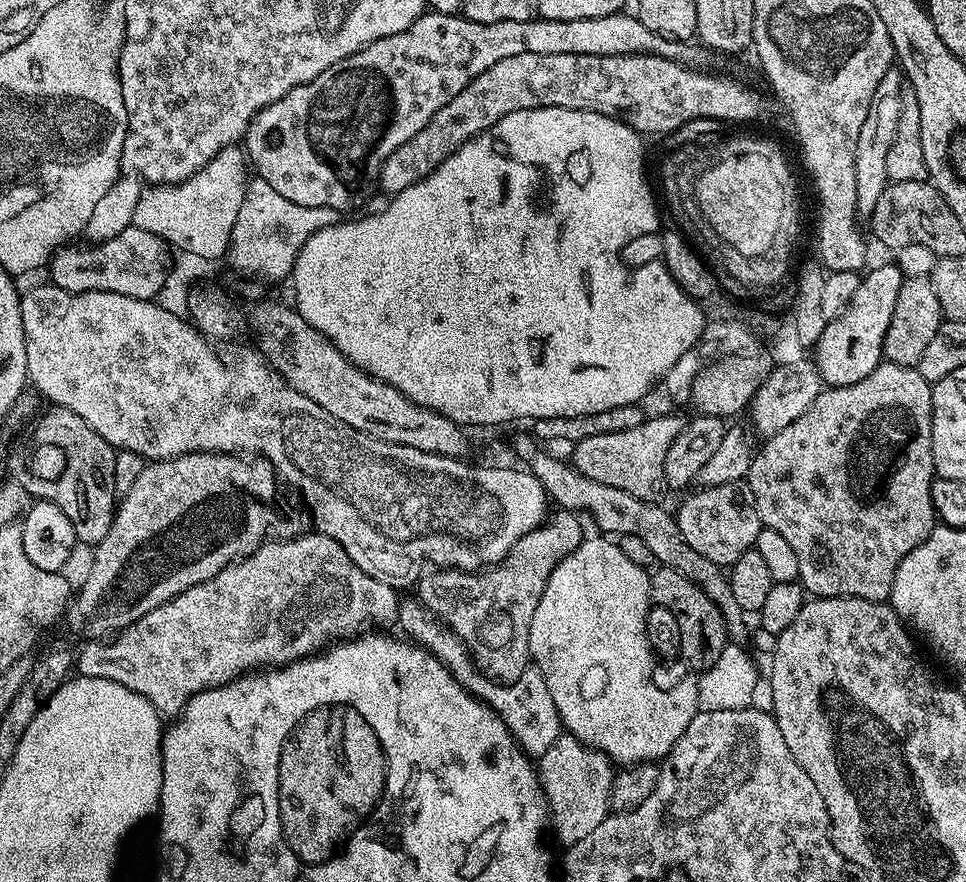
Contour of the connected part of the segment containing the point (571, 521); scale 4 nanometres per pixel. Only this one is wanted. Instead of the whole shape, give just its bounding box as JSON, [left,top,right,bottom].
[414,511,586,684]

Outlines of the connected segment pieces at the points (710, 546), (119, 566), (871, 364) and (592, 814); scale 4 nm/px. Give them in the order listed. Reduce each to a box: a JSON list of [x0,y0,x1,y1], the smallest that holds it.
[[674,482,762,566],[70,452,284,638],[814,262,906,387],[538,734,614,846]]

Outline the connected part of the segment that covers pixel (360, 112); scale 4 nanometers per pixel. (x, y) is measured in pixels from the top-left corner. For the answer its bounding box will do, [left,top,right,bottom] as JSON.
[242,10,710,214]

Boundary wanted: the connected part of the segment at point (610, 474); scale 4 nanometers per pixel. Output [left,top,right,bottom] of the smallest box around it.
[570,415,685,504]

